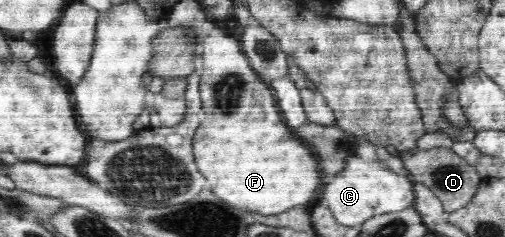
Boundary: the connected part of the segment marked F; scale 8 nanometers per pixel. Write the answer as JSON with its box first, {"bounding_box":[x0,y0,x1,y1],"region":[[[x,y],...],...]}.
{"bounding_box":[193,28,322,216],"region":[[[213,28],[200,44],[199,92],[207,116],[193,141],[198,170],[208,178],[220,200],[240,208],[248,206],[272,216],[308,204],[322,184],[320,162],[314,150],[284,124],[274,90],[252,69],[240,39],[227,33]]]}

